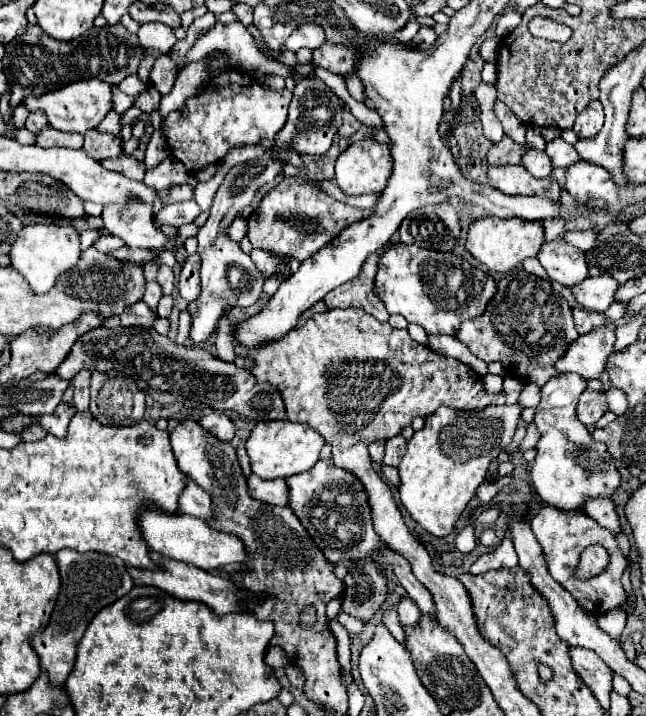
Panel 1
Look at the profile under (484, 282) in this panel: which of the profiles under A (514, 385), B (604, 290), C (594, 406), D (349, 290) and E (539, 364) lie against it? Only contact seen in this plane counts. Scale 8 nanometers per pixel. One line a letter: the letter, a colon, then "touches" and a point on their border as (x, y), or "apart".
A: apart
B: apart
C: apart
D: touches (372, 285)
E: touches (477, 313)

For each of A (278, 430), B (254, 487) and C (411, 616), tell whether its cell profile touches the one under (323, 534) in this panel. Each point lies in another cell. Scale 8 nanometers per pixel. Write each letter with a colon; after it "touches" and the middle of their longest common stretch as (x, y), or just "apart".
A: touches (302, 472)
B: touches (287, 492)
C: touches (414, 602)

